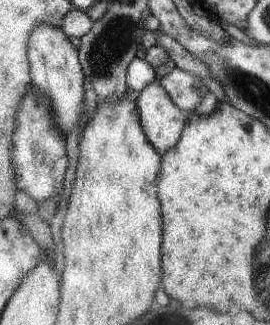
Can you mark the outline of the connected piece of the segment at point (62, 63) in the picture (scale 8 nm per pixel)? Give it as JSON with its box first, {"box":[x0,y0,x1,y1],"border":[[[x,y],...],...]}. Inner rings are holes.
{"box":[28,24,84,134],"border":[[[41,24],[32,30],[29,39],[28,58],[31,64],[32,84],[37,85],[48,100],[54,120],[61,131],[70,134],[74,124],[84,111],[83,89],[84,73],[78,58],[78,49],[71,44],[61,28]]]}

